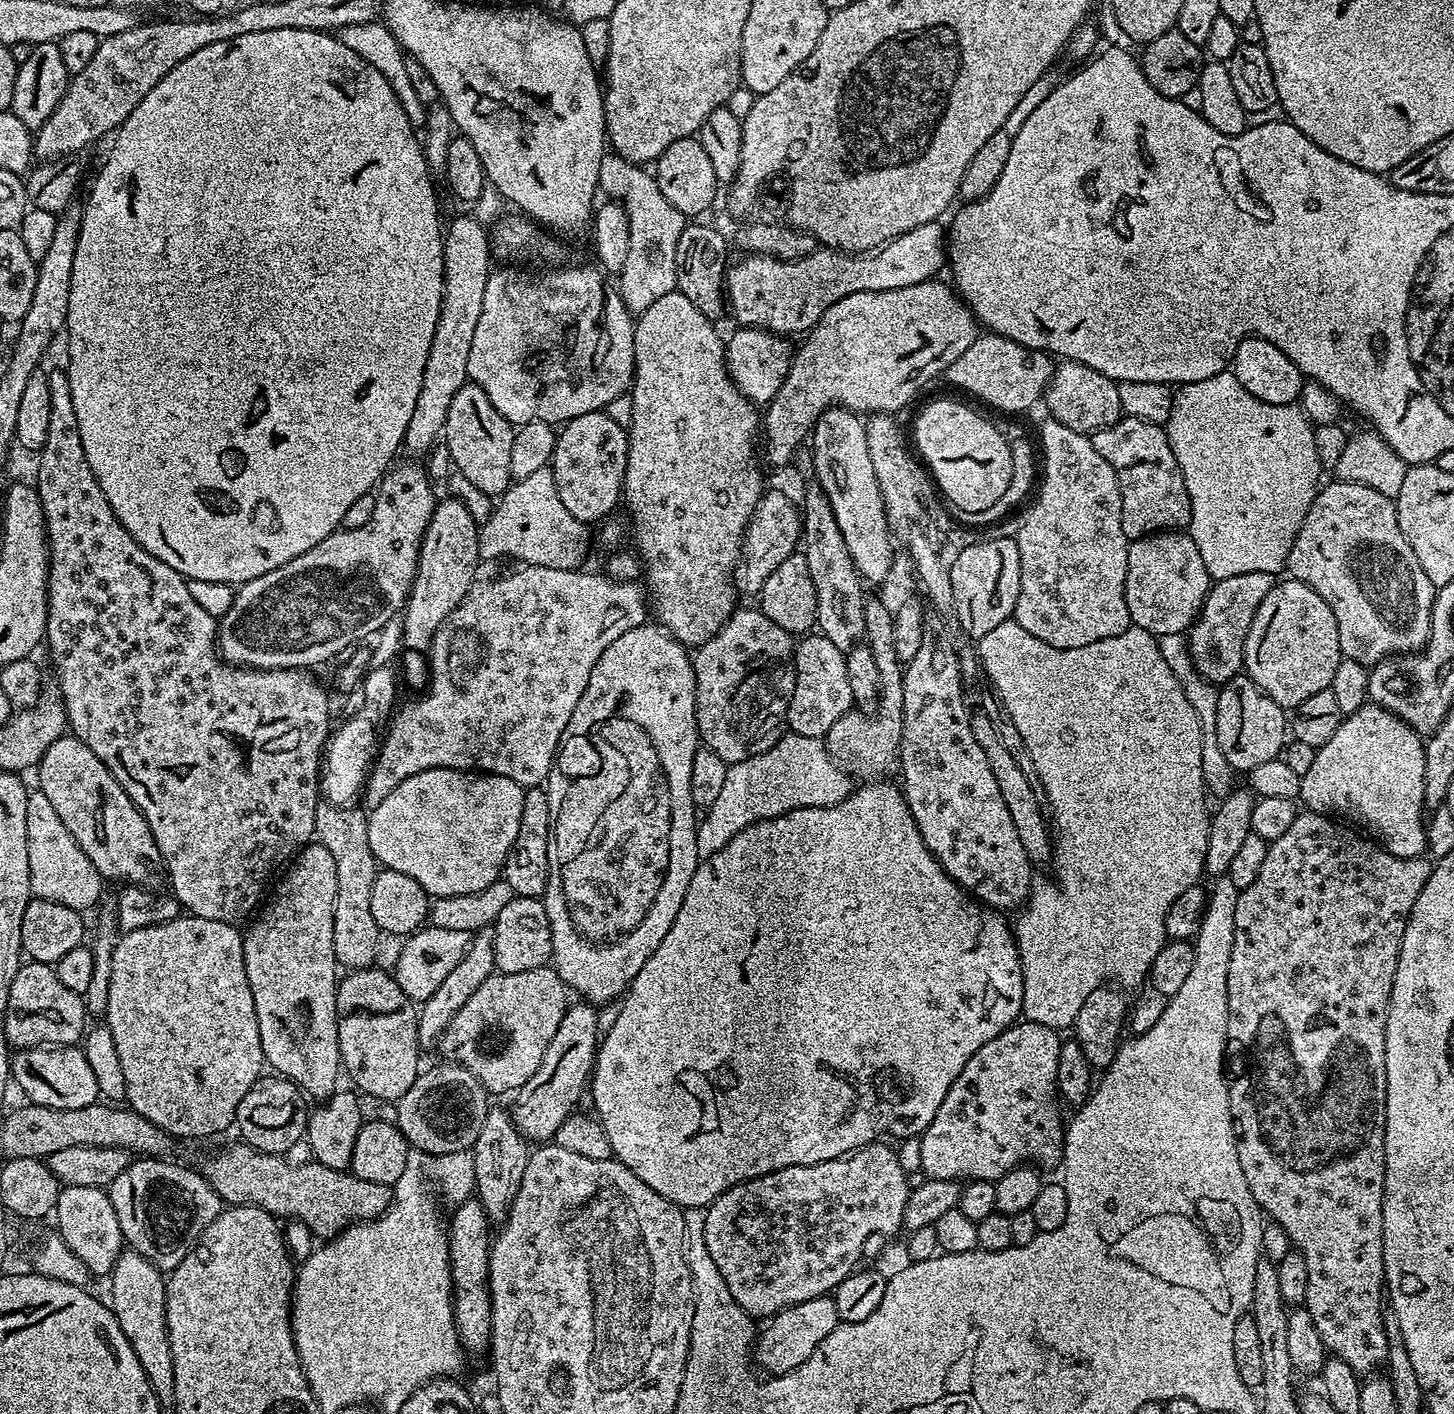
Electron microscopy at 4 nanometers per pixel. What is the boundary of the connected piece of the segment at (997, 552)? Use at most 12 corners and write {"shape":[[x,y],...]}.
{"shape":[[997,534],[950,560],[955,623],[973,641],[1015,613],[1018,546]]}

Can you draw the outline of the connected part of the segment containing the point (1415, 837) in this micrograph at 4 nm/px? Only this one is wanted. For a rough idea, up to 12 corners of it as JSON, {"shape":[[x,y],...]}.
{"shape":[[1371,702],[1300,778],[1310,812],[1423,857],[1424,740]]}

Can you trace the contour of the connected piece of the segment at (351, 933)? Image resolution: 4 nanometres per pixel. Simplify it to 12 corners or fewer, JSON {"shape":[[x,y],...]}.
{"shape":[[316,805],[317,843],[334,857],[334,954],[371,967],[378,871],[361,807]]}

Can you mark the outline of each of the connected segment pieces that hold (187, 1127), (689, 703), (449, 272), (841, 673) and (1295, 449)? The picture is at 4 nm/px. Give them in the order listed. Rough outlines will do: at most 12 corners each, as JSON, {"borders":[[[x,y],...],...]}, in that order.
{"borders":[[[241,929],[123,933],[106,1027],[133,1112],[236,1123],[266,1068]],[[614,638],[566,722],[551,963],[619,1001],[696,849],[689,649]],[[447,221],[444,301],[403,449],[425,455],[468,382],[490,232]],[[808,634],[795,645],[787,727],[824,737],[853,711],[846,653]],[[1230,370],[1166,425],[1213,581],[1285,571],[1322,487],[1299,403]]]}

